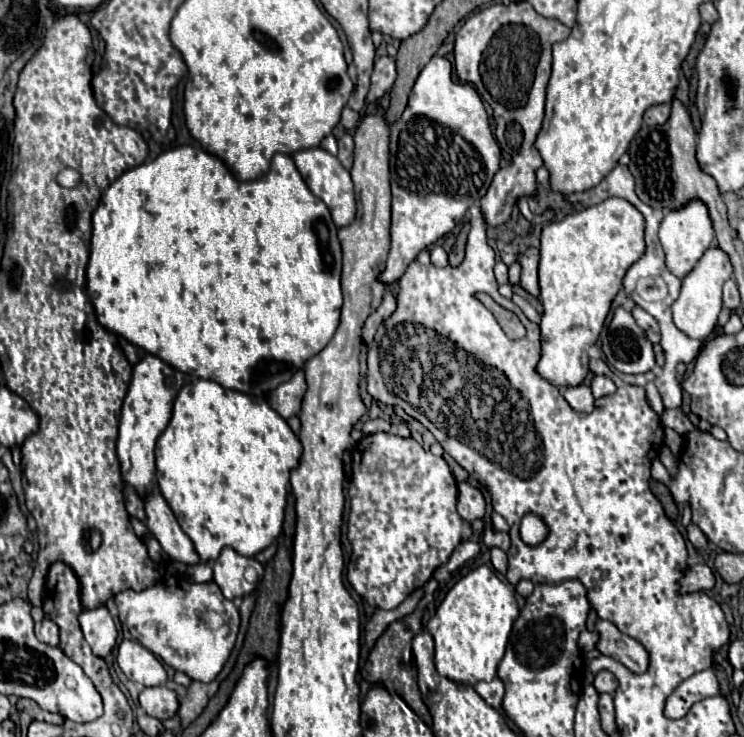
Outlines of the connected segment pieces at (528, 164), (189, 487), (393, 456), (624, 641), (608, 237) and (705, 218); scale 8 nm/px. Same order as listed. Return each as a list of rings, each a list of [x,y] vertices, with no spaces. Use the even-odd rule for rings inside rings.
[[[518,1],[510,5],[490,5],[472,17],[466,19],[466,23],[456,33],[456,45],[454,45],[454,57],[456,57],[456,75],[460,81],[470,83],[482,101],[488,101],[494,109],[494,135],[498,139],[498,145],[502,151],[510,153],[512,165],[500,169],[492,185],[488,187],[488,193],[482,197],[482,211],[488,221],[488,225],[500,225],[506,223],[512,207],[518,197],[534,193],[536,191],[536,169],[542,165],[542,159],[538,151],[534,149],[534,139],[542,127],[544,119],[544,95],[546,85],[550,79],[550,65],[552,65],[552,45],[556,41],[562,41],[570,35],[570,27],[556,19],[542,17],[534,11],[534,7],[528,1]]]
[[[196,379],[196,381],[186,383],[180,389],[174,401],[174,407],[172,407],[172,419],[156,443],[156,485],[160,493],[164,495],[164,499],[168,501],[170,509],[174,511],[182,531],[190,537],[194,551],[198,553],[202,561],[216,561],[224,547],[234,547],[234,551],[238,551],[240,555],[254,557],[256,553],[266,549],[272,543],[272,539],[278,537],[282,531],[284,507],[286,507],[286,495],[288,495],[288,479],[290,479],[290,471],[298,467],[298,459],[302,459],[302,445],[298,437],[292,433],[288,423],[266,403],[266,399],[258,399],[254,395],[246,395],[246,393],[232,391],[232,389],[224,389],[220,383],[212,379]]]
[[[374,433],[360,439],[352,449],[352,483],[348,497],[348,541],[354,553],[350,557],[348,581],[378,609],[398,607],[412,591],[428,583],[434,571],[448,561],[454,547],[470,535],[470,525],[456,513],[458,485],[448,463],[424,451],[412,437],[402,439],[392,433]]]
[[[596,621],[596,631],[600,633],[600,641],[598,641],[598,649],[608,655],[614,657],[616,661],[620,661],[624,667],[628,667],[634,673],[644,673],[648,663],[650,663],[650,655],[648,651],[642,647],[642,643],[638,643],[636,639],[624,635],[618,631],[618,627],[610,621]]]
[[[608,197],[542,229],[538,277],[544,315],[540,321],[542,359],[538,373],[556,387],[578,385],[586,379],[588,349],[598,339],[628,267],[646,251],[644,225],[642,213],[630,201]]]
[[[690,199],[690,203],[682,205],[680,209],[668,211],[660,225],[660,241],[662,241],[664,253],[666,253],[668,269],[680,279],[686,277],[694,269],[694,265],[702,257],[702,253],[714,243],[714,237],[716,235],[714,235],[714,225],[712,225],[708,207],[700,199]]]

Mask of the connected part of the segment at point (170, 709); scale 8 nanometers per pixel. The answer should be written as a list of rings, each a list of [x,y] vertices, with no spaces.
[[[148,687],[140,693],[140,707],[160,721],[172,719],[178,713],[178,697],[168,687]]]

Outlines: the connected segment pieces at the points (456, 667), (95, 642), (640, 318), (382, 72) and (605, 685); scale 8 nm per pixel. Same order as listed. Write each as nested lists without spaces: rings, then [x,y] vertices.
[[[490,566],[470,571],[448,591],[438,613],[426,626],[436,643],[434,661],[438,673],[454,683],[476,685],[478,681],[492,681],[518,613],[514,591],[494,575]]]
[[[106,605],[102,607],[94,607],[94,609],[84,609],[78,617],[84,639],[88,641],[88,645],[92,647],[94,655],[98,657],[106,657],[114,645],[116,645],[116,623],[110,615],[110,611],[106,609]]]
[[[638,305],[632,309],[632,315],[634,315],[636,323],[646,331],[648,339],[650,339],[654,345],[660,345],[660,339],[658,339],[658,321],[656,321],[650,313],[646,313],[642,307],[638,307]]]
[[[382,55],[374,63],[374,73],[372,73],[372,85],[368,91],[368,101],[378,101],[396,81],[396,61],[388,55]]]
[[[600,671],[594,677],[594,687],[598,693],[614,693],[618,689],[618,681],[610,671]]]

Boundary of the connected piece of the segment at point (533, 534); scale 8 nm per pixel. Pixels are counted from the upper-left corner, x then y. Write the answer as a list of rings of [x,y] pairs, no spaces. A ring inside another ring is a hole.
[[[526,515],[520,523],[520,537],[528,545],[537,545],[546,539],[546,523],[538,515]]]

